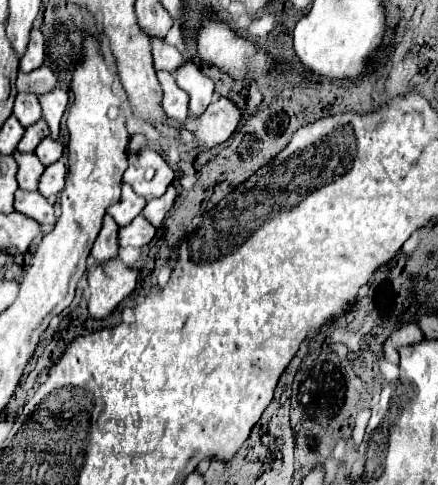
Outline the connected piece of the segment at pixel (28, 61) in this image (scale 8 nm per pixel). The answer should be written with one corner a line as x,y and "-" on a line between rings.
33,29
27,53
21,57
21,63
19,63
19,71
29,73
39,65
43,65
43,59
45,59
45,39
41,29

